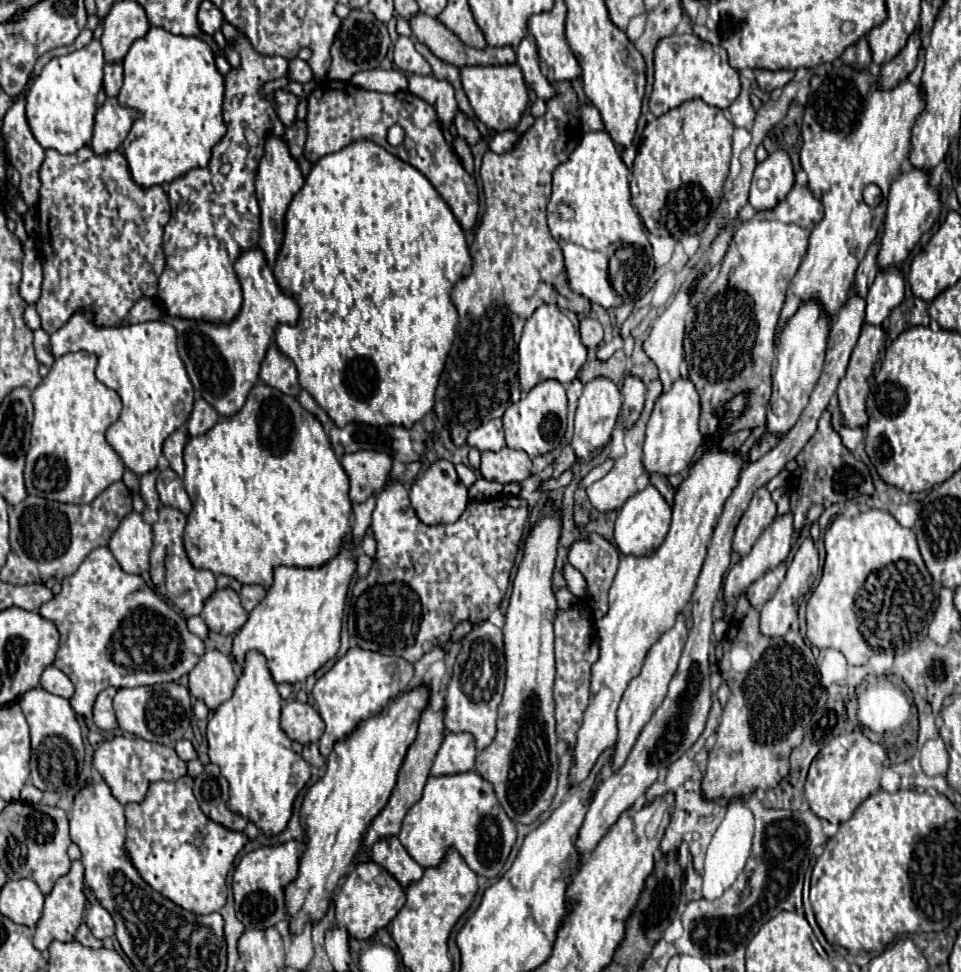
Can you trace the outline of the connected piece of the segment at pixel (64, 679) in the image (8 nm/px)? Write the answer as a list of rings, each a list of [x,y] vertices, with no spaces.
[[[48,666],[42,674],[42,680],[40,680],[42,688],[50,694],[56,694],[56,696],[62,696],[66,700],[70,700],[74,696],[74,684],[70,682],[70,678],[60,672],[56,666]]]

